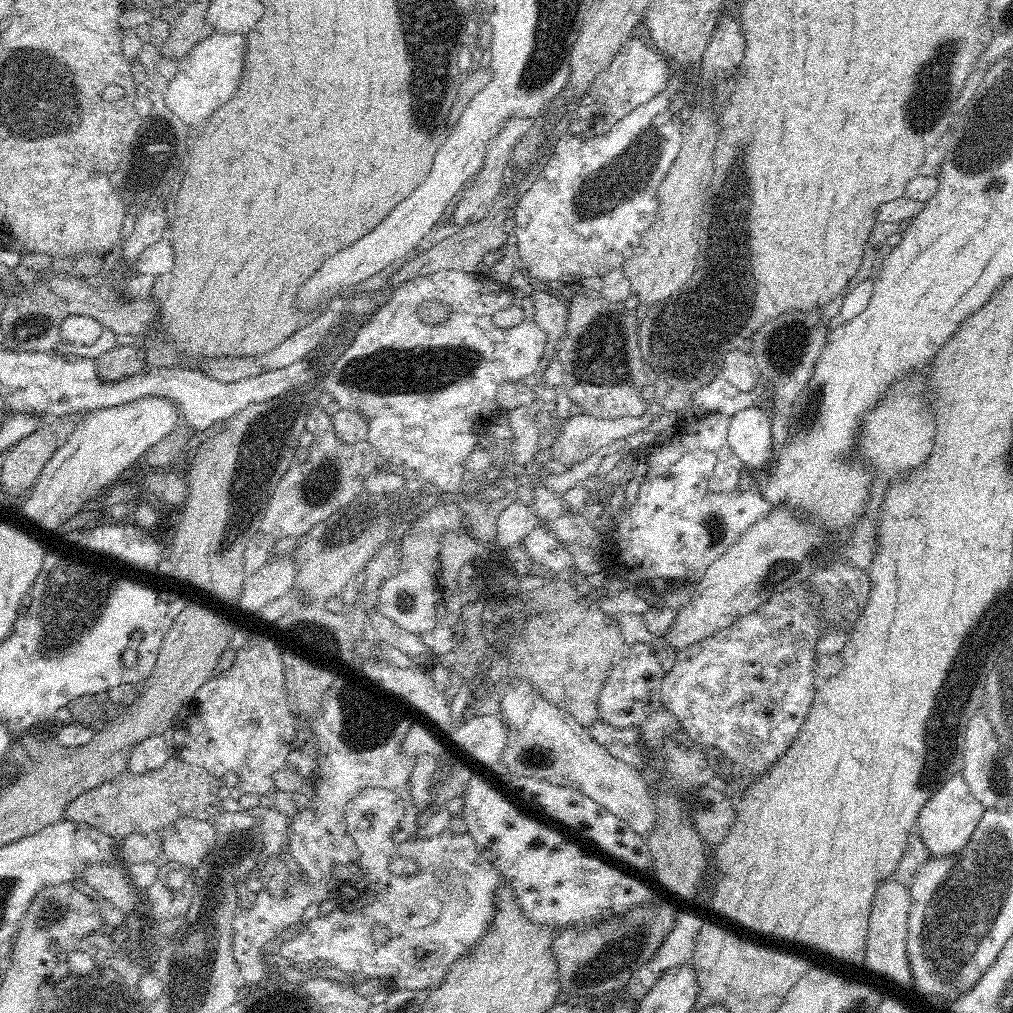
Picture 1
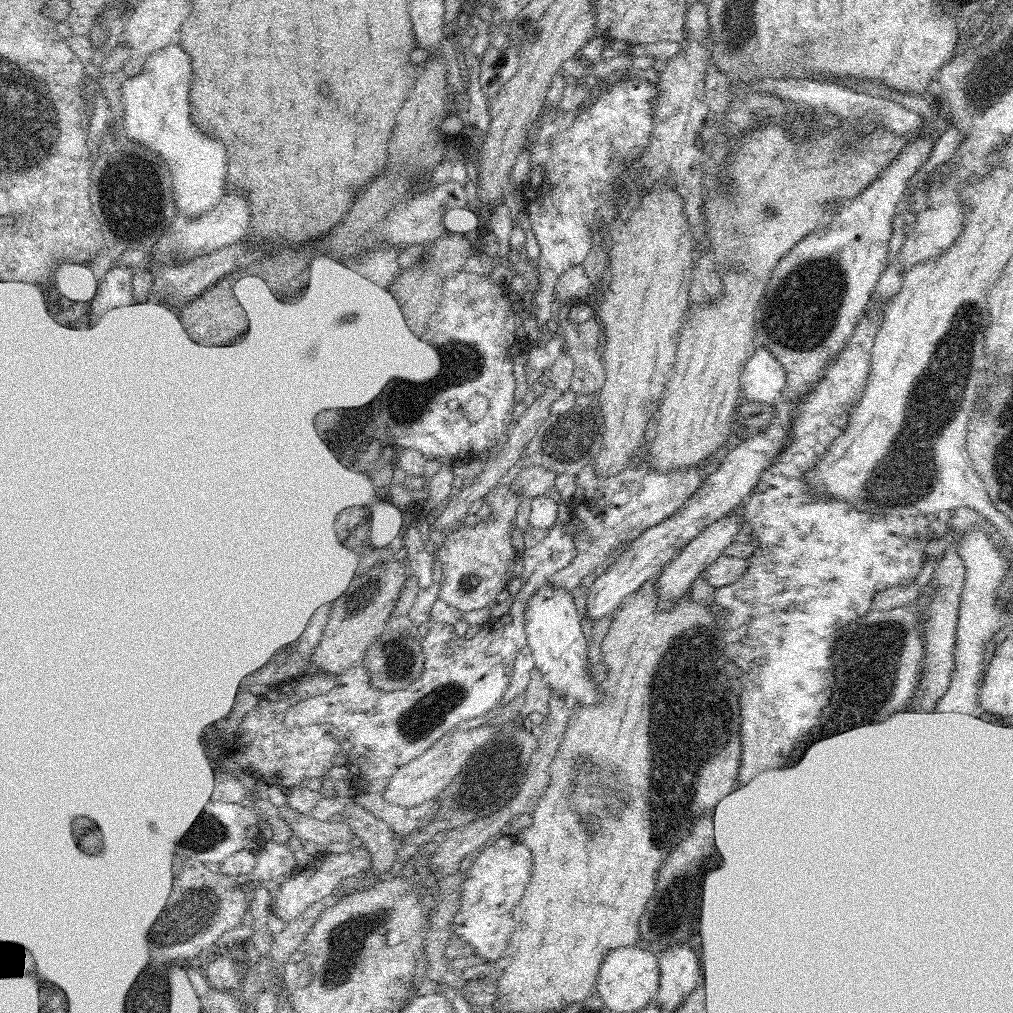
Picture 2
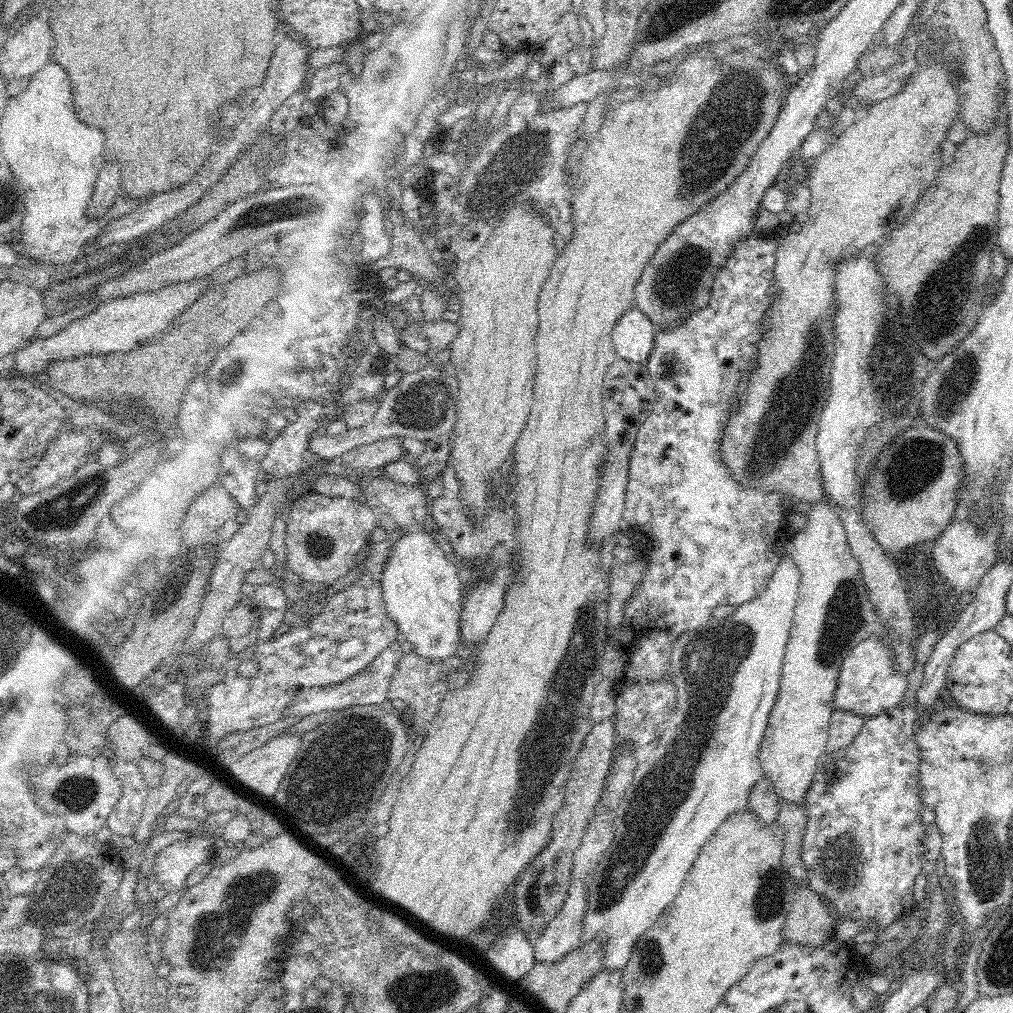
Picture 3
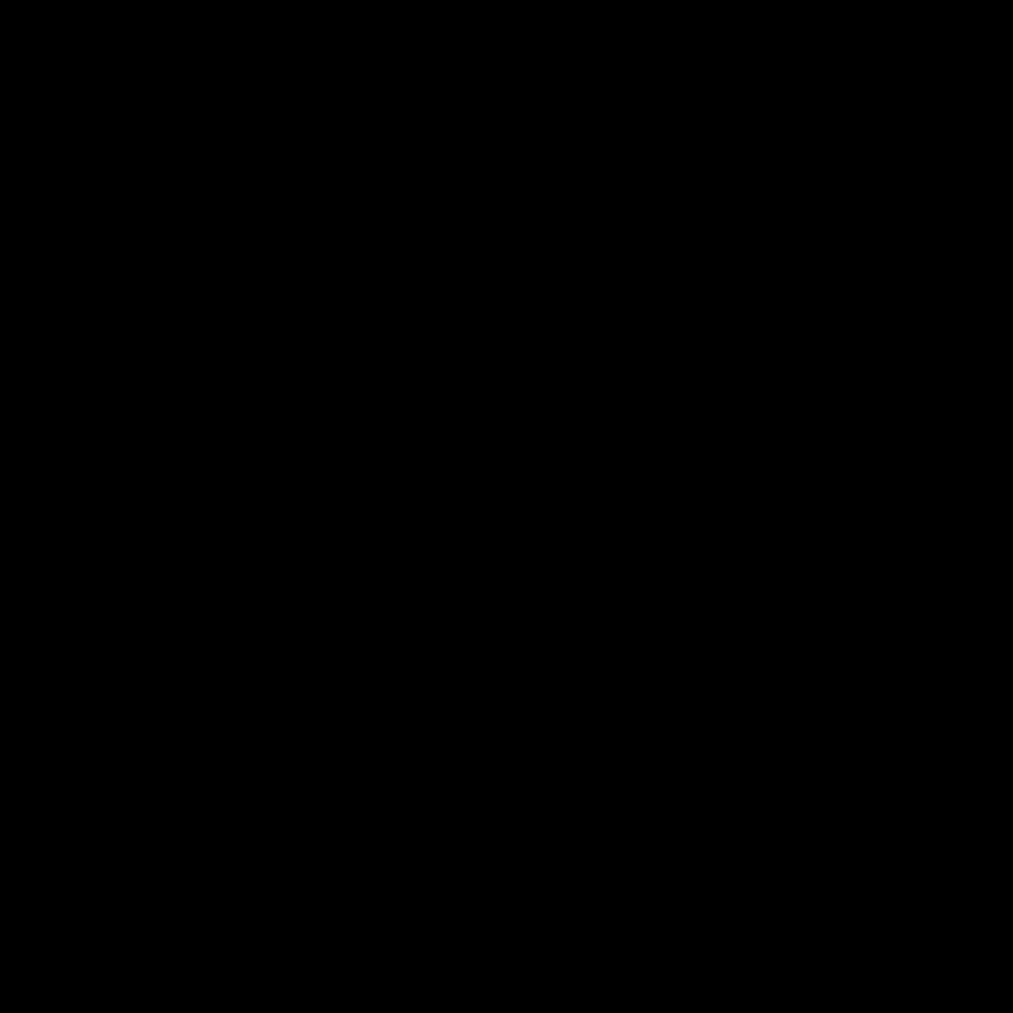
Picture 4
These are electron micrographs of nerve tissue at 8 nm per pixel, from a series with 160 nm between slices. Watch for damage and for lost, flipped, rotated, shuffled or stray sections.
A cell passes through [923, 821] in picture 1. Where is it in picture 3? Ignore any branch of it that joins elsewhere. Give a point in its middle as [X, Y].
[869, 683]

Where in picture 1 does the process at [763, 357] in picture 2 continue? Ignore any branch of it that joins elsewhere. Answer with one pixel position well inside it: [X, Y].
[750, 432]

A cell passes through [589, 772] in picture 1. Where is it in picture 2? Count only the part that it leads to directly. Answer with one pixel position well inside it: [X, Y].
[553, 626]

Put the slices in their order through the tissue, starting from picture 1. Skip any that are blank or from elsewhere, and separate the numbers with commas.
1, 2, 3

